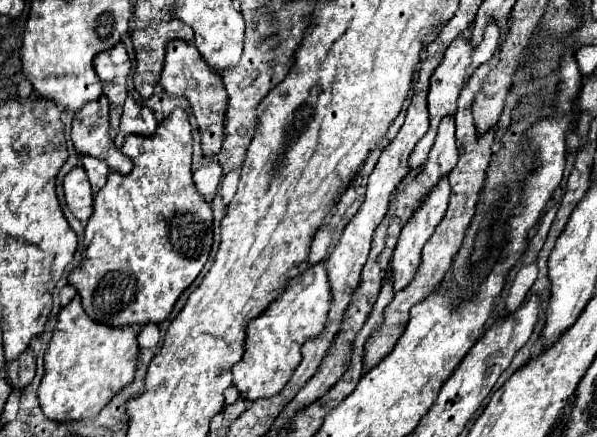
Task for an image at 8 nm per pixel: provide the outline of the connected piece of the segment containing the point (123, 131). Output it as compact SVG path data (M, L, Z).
M131 95L127 97L123 105L123 115L121 115L121 127L115 137L117 149L123 147L123 139L127 135L153 135L157 129L157 119L149 107L139 105Z

